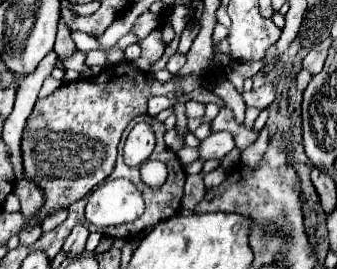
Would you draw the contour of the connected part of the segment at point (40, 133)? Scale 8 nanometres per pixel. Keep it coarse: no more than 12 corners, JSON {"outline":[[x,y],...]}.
{"outline":[[126,63],[38,99],[24,173],[38,219],[112,173],[122,131],[150,95],[186,92]]}

